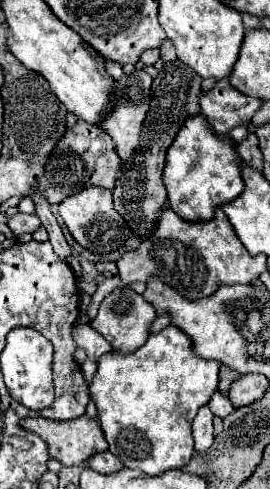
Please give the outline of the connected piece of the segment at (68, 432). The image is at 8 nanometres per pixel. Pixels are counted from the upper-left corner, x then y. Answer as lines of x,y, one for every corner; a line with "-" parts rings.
80,416
80,418
68,420
68,422
56,422
56,420
48,420
48,418
28,418
28,420
22,420
22,428
38,434
46,442
50,456
54,460
62,462
64,466
84,466
92,454
108,450
100,424
96,420
90,420
88,416

